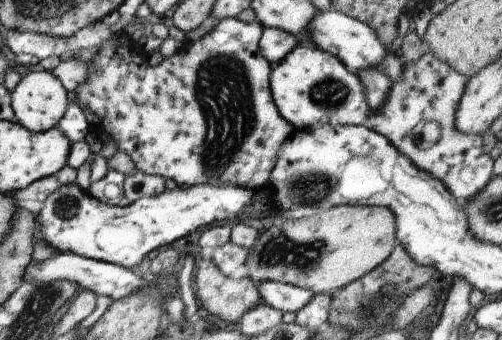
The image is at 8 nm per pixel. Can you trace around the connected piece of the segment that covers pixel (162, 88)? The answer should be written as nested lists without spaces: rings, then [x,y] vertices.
[[[236,17],[221,19],[221,22],[211,32],[205,34],[203,38],[195,43],[186,43],[177,53],[169,56],[169,58],[164,58],[163,62],[157,64],[157,66],[150,66],[145,58],[139,56],[139,52],[133,52],[129,48],[129,45],[133,42],[127,39],[126,35],[119,36],[116,44],[107,44],[101,48],[97,60],[90,64],[92,72],[89,80],[75,90],[79,98],[79,106],[82,104],[82,107],[89,108],[99,117],[100,121],[97,126],[105,128],[105,134],[107,134],[105,141],[115,140],[118,150],[125,150],[140,172],[158,175],[165,179],[171,178],[181,189],[199,184],[223,185],[226,183],[251,189],[268,187],[271,172],[277,163],[279,150],[283,147],[285,140],[293,136],[295,131],[291,124],[280,116],[271,95],[270,77],[273,66],[269,65],[269,62],[260,54],[259,42],[263,30],[264,27],[257,20],[246,22]]]

